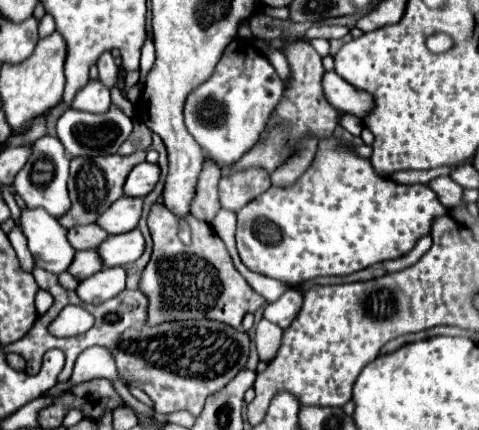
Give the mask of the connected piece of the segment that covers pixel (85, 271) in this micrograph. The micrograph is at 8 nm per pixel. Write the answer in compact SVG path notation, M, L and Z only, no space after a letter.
M84 250L84 252L76 252L74 256L74 264L68 268L68 272L78 278L84 280L96 272L100 272L104 268L104 262L100 258L100 254L96 250Z

